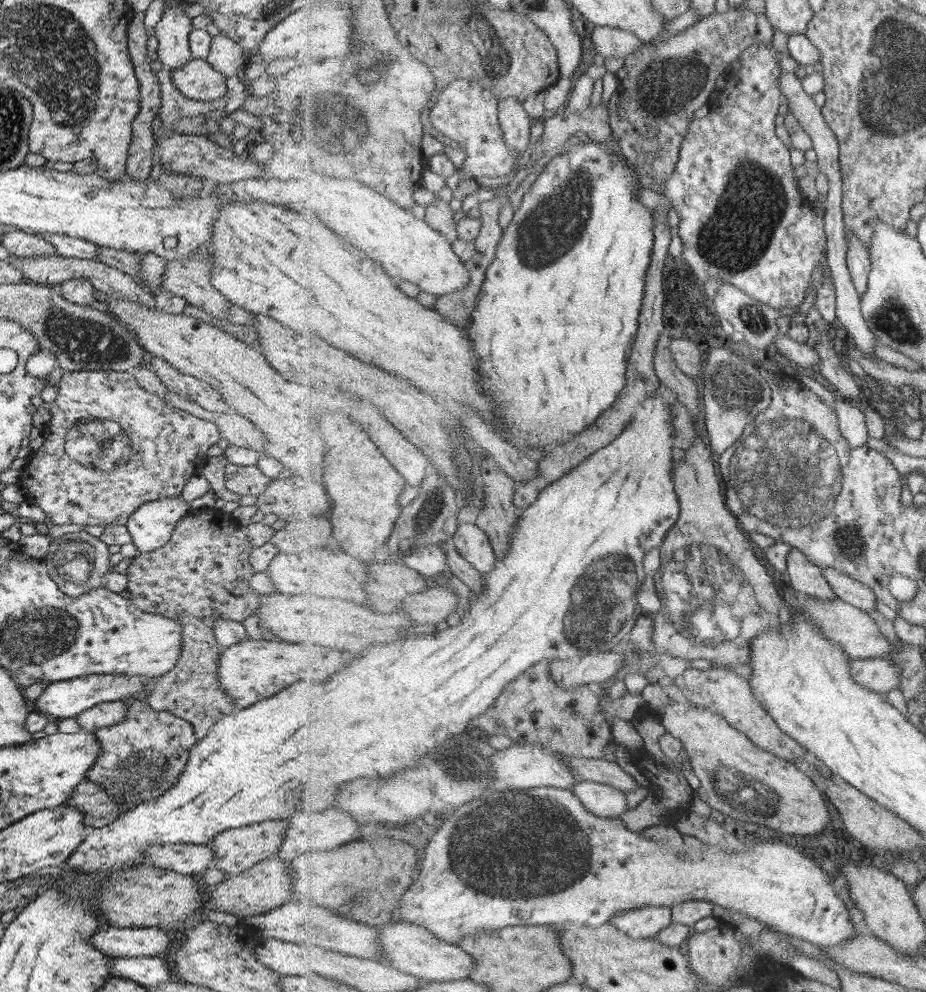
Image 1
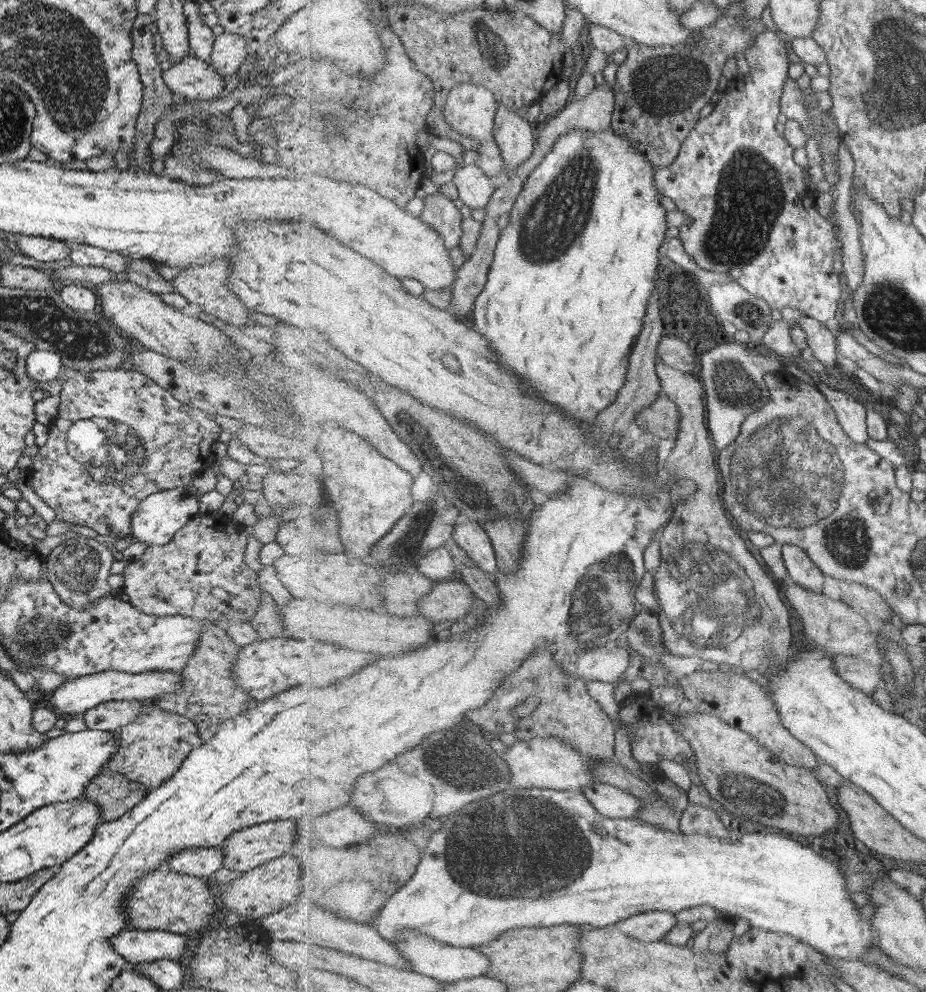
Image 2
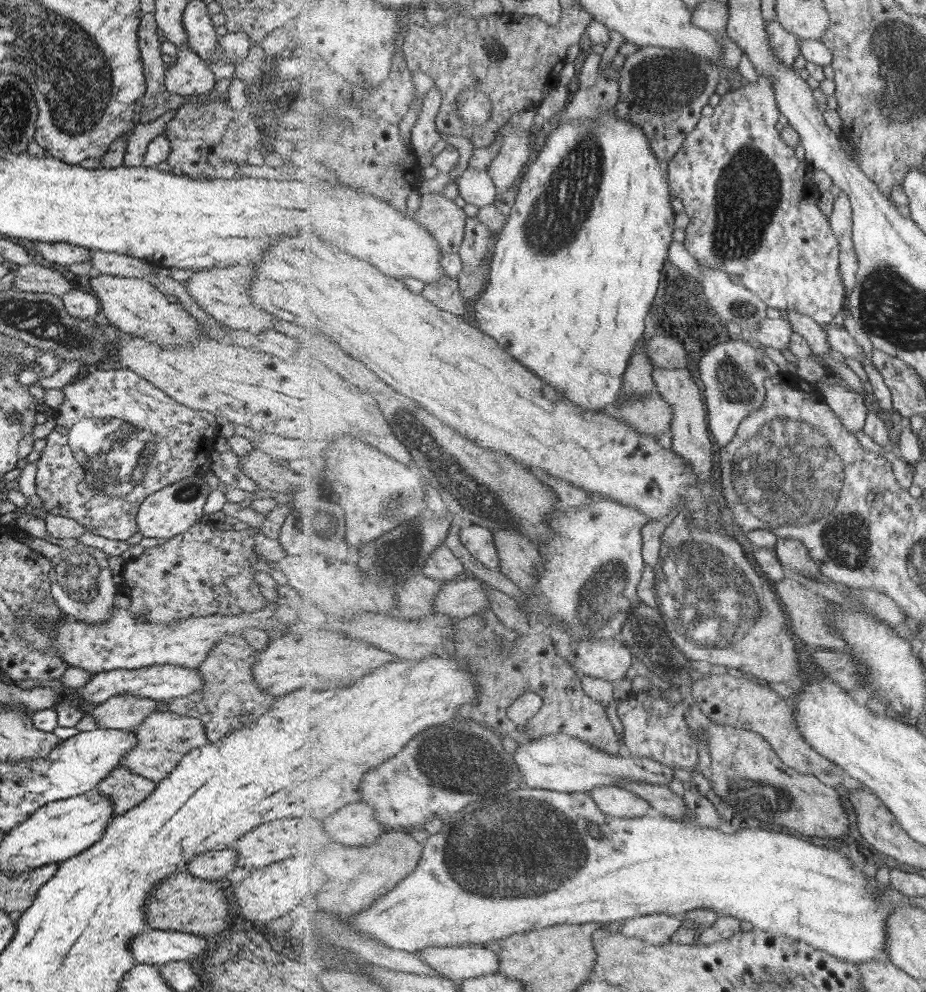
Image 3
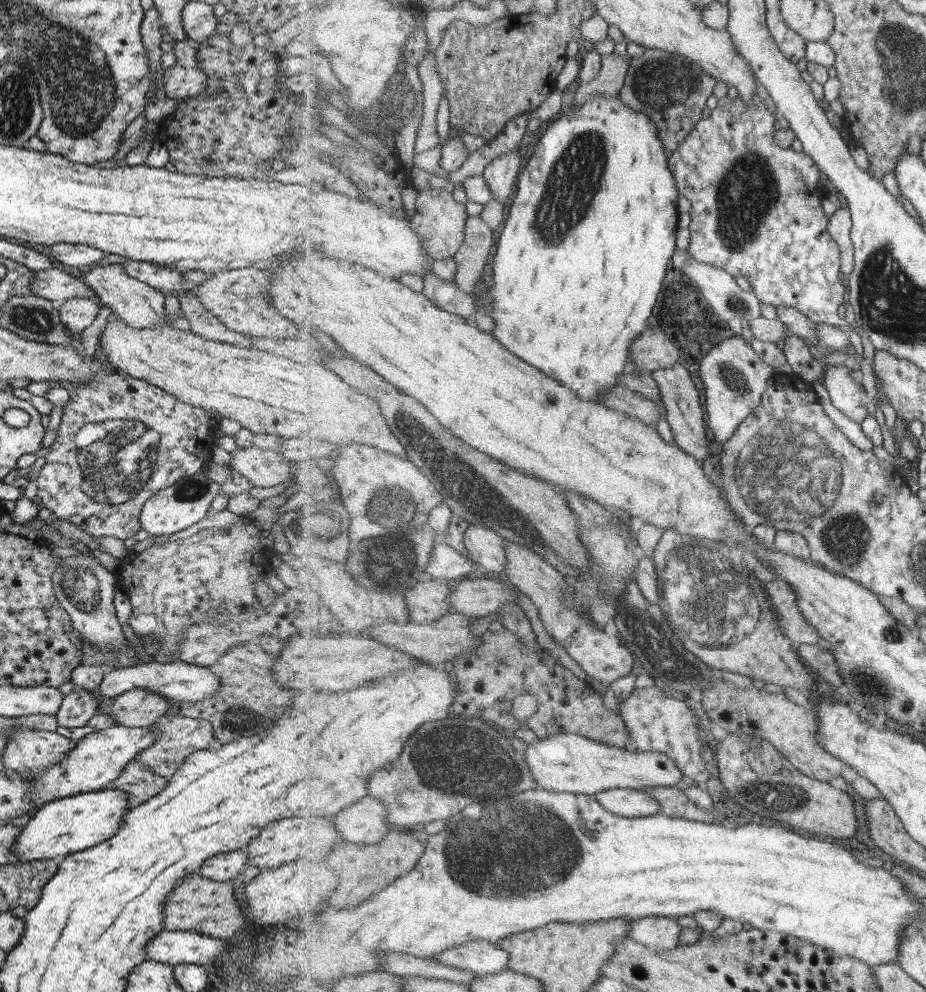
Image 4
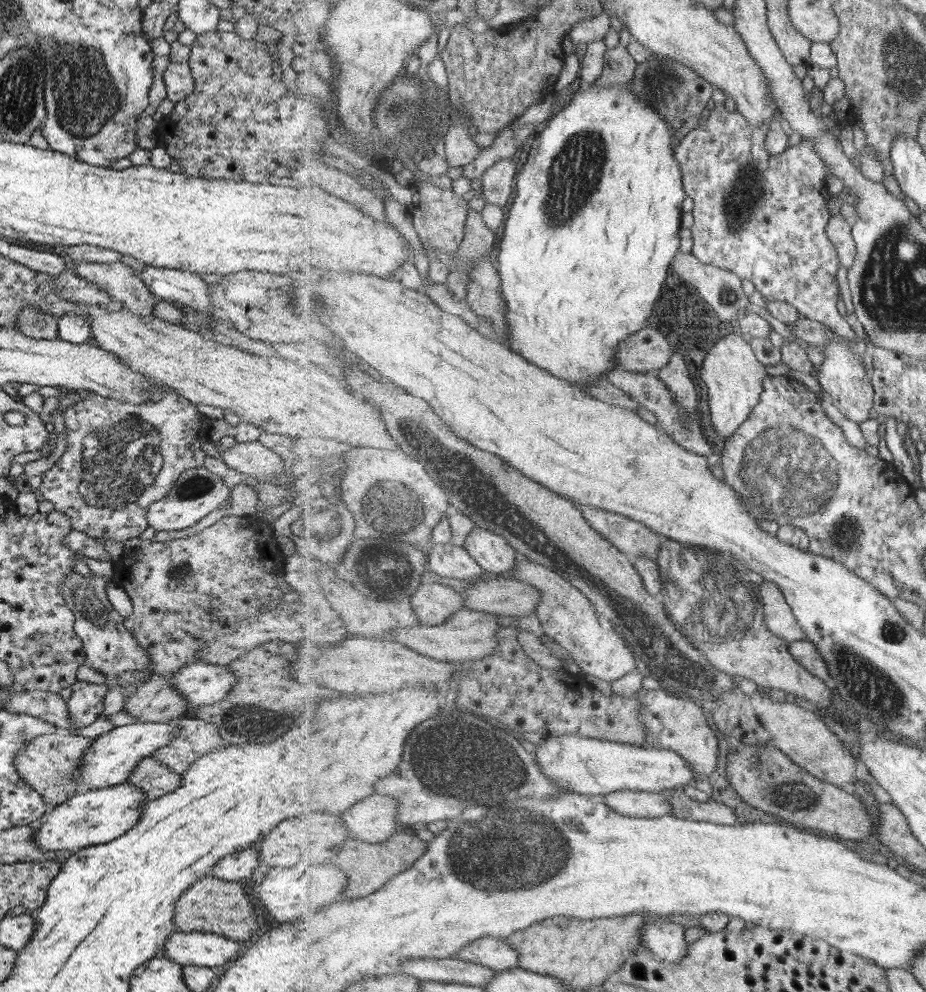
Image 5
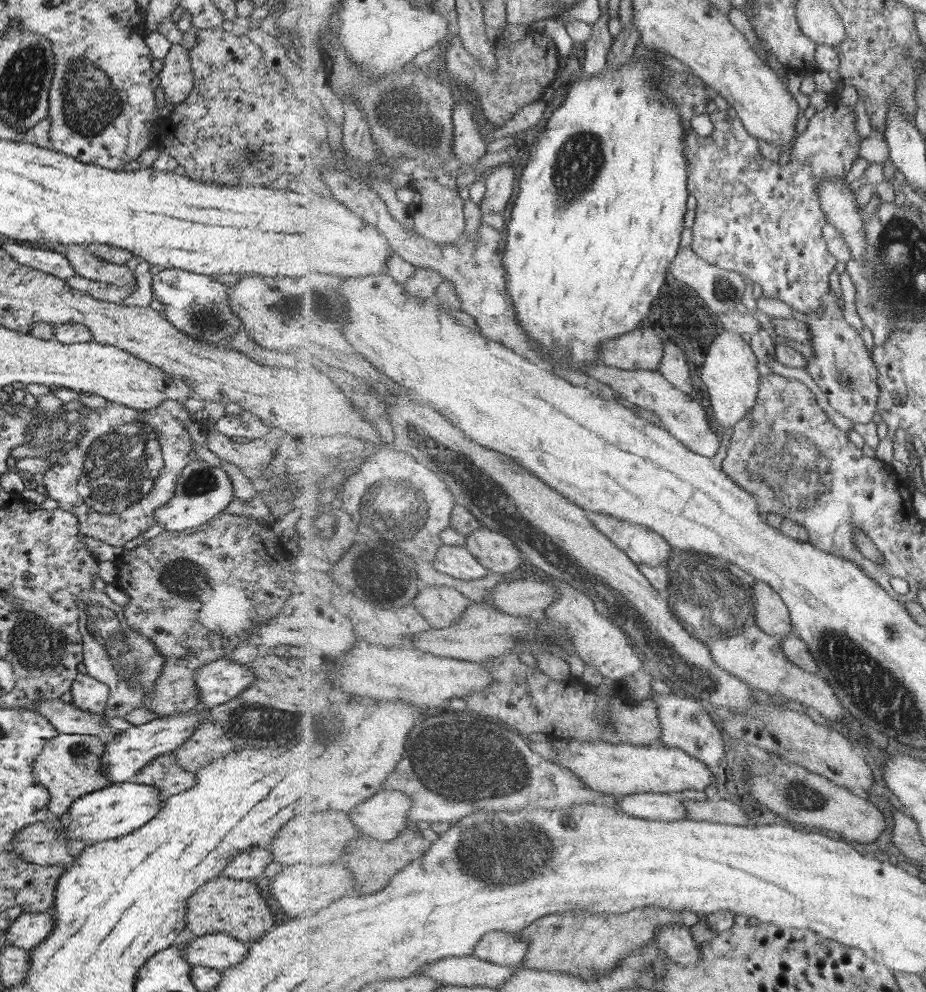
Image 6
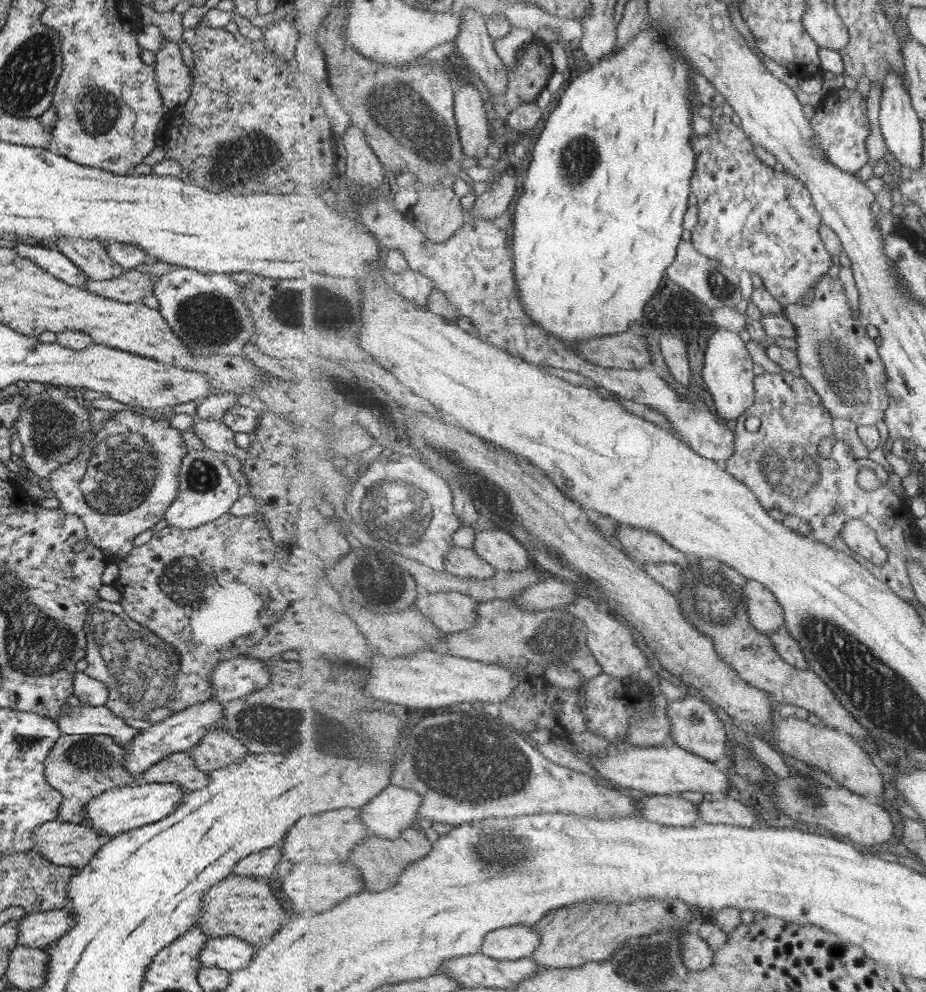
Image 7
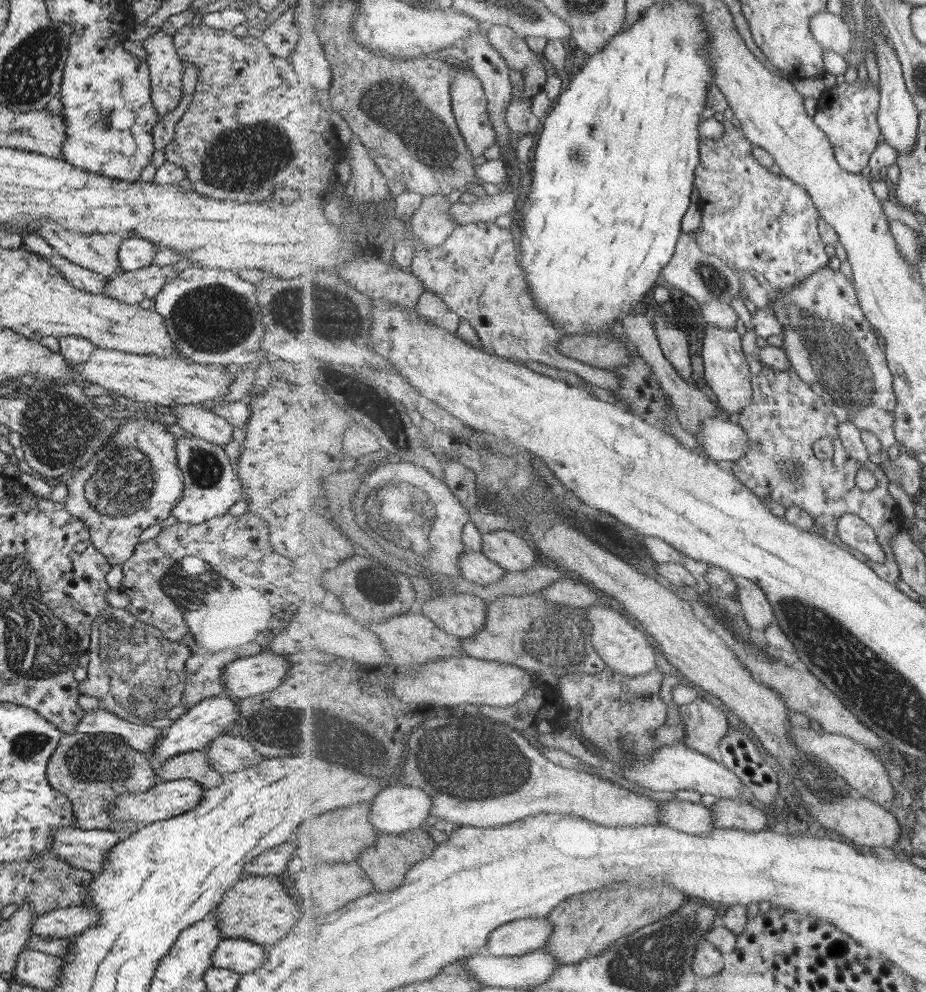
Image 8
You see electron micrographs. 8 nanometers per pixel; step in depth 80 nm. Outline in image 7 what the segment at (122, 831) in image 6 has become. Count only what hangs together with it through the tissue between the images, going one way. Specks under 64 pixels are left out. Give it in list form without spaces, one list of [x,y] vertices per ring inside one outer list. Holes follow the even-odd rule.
[[[141,783],[128,784],[119,788],[111,788],[97,794],[95,798],[89,798],[84,806],[86,818],[83,819],[81,826],[93,830],[93,834],[101,834],[101,836],[111,836],[128,832],[141,826],[157,823],[159,820],[166,818],[171,814],[176,806],[180,806],[180,802],[184,797],[183,789],[178,784],[167,783]]]

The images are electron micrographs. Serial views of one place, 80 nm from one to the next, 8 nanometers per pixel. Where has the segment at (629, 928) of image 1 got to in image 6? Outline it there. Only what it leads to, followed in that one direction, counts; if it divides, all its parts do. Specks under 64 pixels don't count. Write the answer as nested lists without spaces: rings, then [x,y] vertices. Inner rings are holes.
[[[672,924],[664,926],[656,934],[654,939],[658,942],[660,949],[668,954],[675,963],[681,967],[687,968],[695,966],[702,958],[702,943],[695,940],[692,933],[692,927],[682,924]]]

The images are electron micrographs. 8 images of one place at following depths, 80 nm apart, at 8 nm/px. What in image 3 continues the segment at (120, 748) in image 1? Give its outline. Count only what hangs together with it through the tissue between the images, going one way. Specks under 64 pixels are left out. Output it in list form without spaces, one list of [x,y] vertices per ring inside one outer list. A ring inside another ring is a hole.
[[[162,707],[147,715],[143,722],[139,723],[139,726],[128,731],[129,734],[136,736],[135,747],[119,761],[117,768],[127,768],[128,771],[156,783],[169,775],[187,752],[192,749],[199,749],[209,742],[203,735],[205,728],[199,720],[174,714]]]

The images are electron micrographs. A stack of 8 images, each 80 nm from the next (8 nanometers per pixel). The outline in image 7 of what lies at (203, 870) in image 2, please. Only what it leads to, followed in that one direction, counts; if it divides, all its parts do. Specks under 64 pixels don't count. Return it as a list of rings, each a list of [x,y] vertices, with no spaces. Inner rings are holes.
[[[271,846],[267,850],[260,850],[245,856],[240,862],[235,863],[232,872],[242,877],[266,878],[267,874],[275,870],[279,858],[281,858],[281,848]]]

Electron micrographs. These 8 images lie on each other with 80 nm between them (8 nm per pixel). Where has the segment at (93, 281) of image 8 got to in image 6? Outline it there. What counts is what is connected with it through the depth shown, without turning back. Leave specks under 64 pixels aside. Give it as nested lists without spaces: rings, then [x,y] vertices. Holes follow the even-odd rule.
[[[8,243],[2,248],[12,255],[17,264],[29,266],[33,270],[39,270],[39,272],[55,276],[55,278],[63,281],[74,276],[73,268],[71,268],[63,253],[26,248],[14,243]]]

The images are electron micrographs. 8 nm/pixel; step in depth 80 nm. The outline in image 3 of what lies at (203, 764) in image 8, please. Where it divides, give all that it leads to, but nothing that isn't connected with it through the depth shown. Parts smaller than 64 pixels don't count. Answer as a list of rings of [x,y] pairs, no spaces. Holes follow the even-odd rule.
[[[115,768],[96,784],[95,790],[112,800],[114,816],[123,814],[139,804],[155,788],[156,782],[128,771]]]

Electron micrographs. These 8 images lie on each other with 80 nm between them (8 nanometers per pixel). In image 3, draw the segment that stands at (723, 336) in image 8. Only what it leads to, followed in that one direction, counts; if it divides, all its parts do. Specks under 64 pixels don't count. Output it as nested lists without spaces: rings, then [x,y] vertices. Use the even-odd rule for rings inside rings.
[[[739,337],[709,349],[698,364],[700,379],[705,385],[709,431],[717,444],[726,447],[734,440],[739,427],[750,414],[761,409],[765,402],[765,380],[779,374],[779,366],[765,356],[763,350],[749,346]]]

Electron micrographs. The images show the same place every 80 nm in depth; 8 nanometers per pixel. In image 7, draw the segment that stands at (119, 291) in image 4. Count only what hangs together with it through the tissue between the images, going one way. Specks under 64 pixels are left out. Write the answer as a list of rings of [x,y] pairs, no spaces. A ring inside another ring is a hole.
[[[59,238],[55,240],[56,251],[65,255],[73,266],[83,272],[91,281],[113,280],[123,276],[125,272],[105,252],[109,243],[93,238],[93,240],[77,240]]]

